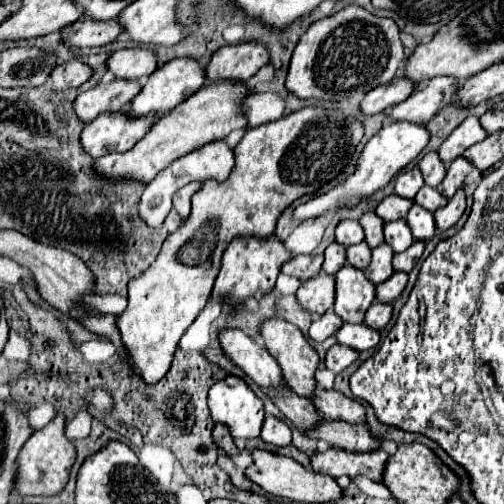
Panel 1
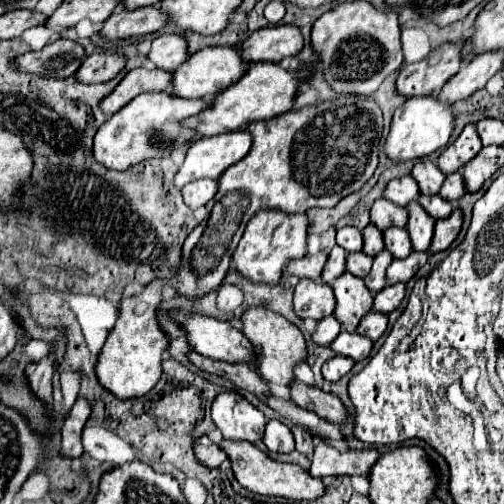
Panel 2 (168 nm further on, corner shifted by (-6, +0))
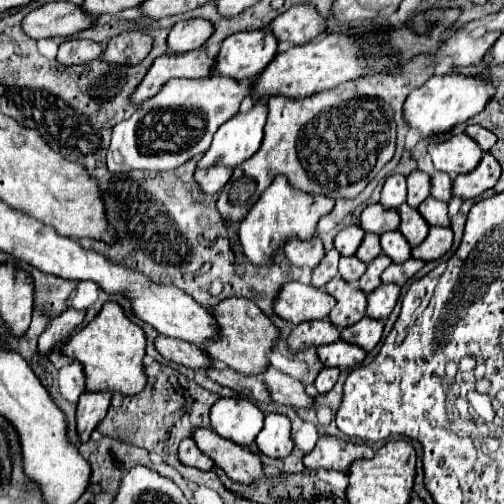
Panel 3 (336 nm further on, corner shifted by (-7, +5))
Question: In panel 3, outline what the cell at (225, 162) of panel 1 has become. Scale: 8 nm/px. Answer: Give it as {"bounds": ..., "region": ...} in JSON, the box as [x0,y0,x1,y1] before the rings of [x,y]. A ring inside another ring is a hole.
{"bounds":[197,97,267,169],"region":[[[246,97],[241,103],[241,111],[219,127],[219,131],[213,137],[209,151],[203,155],[203,159],[199,161],[197,167],[199,169],[201,167],[213,167],[213,165],[237,167],[243,161],[247,161],[249,157],[253,157],[259,151],[261,141],[263,141],[265,119],[267,119],[267,101],[261,100],[254,104],[251,97]]]}

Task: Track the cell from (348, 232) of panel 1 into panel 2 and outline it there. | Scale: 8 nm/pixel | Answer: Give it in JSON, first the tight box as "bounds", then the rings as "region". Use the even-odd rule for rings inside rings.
{"bounds":[336,226,362,252],"region":[[[344,226],[336,234],[336,242],[346,252],[358,252],[362,250],[362,232],[356,226]]]}

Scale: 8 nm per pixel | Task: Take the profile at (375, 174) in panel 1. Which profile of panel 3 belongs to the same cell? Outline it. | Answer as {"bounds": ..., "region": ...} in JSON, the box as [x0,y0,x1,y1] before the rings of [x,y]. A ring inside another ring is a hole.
{"bounds":[403,71,495,137],"region":[[[453,71],[447,75],[435,75],[423,87],[411,91],[405,101],[403,115],[411,127],[417,127],[423,137],[429,137],[429,135],[451,131],[455,125],[475,117],[479,111],[485,109],[485,105],[493,97],[495,97],[495,85],[487,75],[483,73],[463,75]]]}

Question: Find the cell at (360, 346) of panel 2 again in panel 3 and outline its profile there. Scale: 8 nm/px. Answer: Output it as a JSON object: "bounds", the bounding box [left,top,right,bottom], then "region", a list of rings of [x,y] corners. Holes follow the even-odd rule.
{"bounds":[317,341,367,369],"region":[[[337,341],[333,345],[321,345],[317,349],[317,355],[319,355],[319,361],[323,363],[323,367],[347,369],[347,367],[359,365],[367,353],[361,347],[355,347],[345,341]]]}

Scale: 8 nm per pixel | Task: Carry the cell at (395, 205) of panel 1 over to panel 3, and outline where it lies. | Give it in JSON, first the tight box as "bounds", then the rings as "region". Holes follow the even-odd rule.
{"bounds":[361,203,399,233],"region":[[[379,203],[365,207],[361,213],[361,227],[365,233],[387,233],[387,231],[397,231],[399,229],[399,213],[393,209],[383,209]]]}

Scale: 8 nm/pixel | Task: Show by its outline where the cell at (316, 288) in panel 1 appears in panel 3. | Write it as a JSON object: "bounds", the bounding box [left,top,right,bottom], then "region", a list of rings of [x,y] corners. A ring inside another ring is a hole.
{"bounds":[273,281,335,325],"region":[[[295,281],[281,285],[273,303],[273,313],[297,325],[303,321],[325,319],[333,305],[335,299],[325,289],[317,289],[313,285],[303,285]]]}

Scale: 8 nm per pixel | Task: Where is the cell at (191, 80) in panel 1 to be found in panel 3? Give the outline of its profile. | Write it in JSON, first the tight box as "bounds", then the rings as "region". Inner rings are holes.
{"bounds":[215,29,277,81],"region":[[[269,29],[235,33],[223,41],[215,73],[227,75],[237,81],[255,79],[273,61],[277,51],[277,41],[271,37]]]}

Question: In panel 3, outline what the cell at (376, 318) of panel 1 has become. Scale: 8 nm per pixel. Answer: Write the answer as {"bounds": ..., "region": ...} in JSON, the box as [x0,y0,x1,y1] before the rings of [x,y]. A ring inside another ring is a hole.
{"bounds":[341,317,383,351],"region":[[[363,317],[355,325],[349,325],[347,329],[341,329],[341,341],[359,345],[363,351],[371,351],[383,333],[383,321],[375,321],[369,317]]]}

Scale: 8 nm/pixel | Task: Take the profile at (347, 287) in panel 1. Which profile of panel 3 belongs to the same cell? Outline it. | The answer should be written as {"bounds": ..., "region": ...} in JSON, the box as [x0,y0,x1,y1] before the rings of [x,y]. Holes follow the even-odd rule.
{"bounds":[325,277,367,329],"region":[[[341,277],[331,279],[325,285],[325,291],[329,295],[335,297],[335,307],[331,309],[331,313],[327,315],[329,321],[337,327],[343,329],[347,325],[357,323],[363,315],[365,315],[365,307],[367,307],[367,297],[363,291],[353,289],[347,281],[343,281]]]}

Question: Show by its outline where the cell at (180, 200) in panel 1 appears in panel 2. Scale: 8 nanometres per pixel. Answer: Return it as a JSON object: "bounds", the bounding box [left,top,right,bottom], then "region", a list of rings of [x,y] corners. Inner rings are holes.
{"bounds":[182,178,218,210],"region":[[[202,178],[202,180],[194,180],[194,182],[186,184],[182,188],[182,196],[184,196],[184,202],[190,210],[198,210],[216,194],[216,190],[218,190],[216,180]]]}

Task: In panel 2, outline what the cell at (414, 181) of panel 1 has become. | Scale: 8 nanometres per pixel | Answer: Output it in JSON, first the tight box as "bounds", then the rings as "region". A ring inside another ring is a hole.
{"bounds":[384,176,420,206],"region":[[[402,176],[402,178],[394,178],[388,182],[384,198],[388,198],[390,202],[398,204],[398,206],[408,206],[410,202],[420,198],[420,190],[418,190],[418,182],[414,182],[414,178]]]}

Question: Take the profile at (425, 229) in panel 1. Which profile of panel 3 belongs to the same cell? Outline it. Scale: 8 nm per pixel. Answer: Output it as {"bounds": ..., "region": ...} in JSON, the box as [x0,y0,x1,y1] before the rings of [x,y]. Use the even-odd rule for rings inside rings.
{"bounds":[397,203,429,247],"region":[[[403,203],[397,211],[399,211],[399,217],[401,217],[401,225],[399,225],[401,235],[409,241],[411,247],[417,247],[427,237],[429,225],[423,221],[419,211],[409,207],[407,203]]]}

